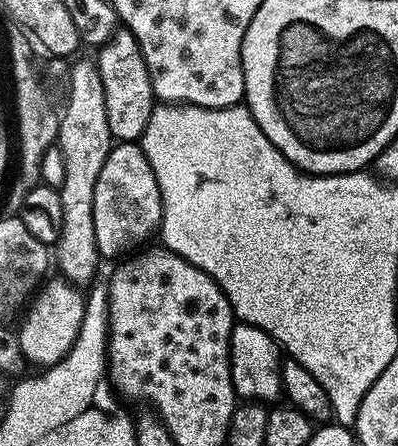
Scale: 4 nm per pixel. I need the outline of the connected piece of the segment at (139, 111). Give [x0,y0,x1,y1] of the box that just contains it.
[97,28,156,143]

